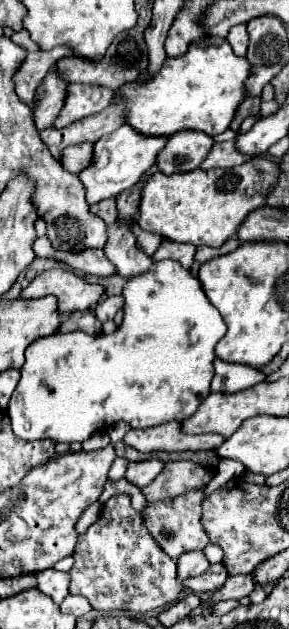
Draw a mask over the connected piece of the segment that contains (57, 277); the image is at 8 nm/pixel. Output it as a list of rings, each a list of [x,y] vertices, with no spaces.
[[[46,270],[20,292],[20,298],[36,300],[50,294],[58,298],[58,310],[66,314],[74,310],[92,310],[104,294],[104,288],[88,284],[80,276],[66,270]]]

